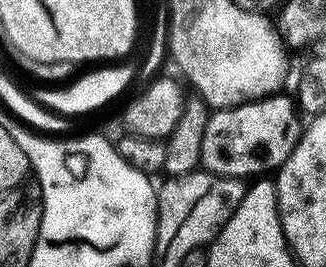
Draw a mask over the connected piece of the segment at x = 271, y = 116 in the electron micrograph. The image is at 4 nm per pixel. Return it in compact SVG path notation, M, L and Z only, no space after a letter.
M274 94L249 104L214 111L207 122L207 130L203 130L201 164L204 171L217 176L257 178L285 164L301 141L303 131L302 113L290 97L289 100L285 94Z

